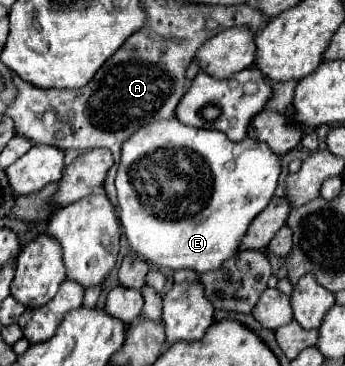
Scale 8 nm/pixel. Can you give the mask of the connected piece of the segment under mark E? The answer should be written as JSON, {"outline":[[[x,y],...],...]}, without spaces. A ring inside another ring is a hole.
{"outline":[[[177,117],[159,119],[157,123],[147,123],[123,143],[115,177],[121,225],[141,259],[163,269],[191,269],[203,275],[237,255],[249,223],[271,201],[279,173],[281,157],[257,139],[247,137],[233,143],[217,129],[189,127]],[[169,147],[189,149],[189,161],[195,161],[195,181],[187,185],[187,193],[181,199],[167,195],[151,199],[147,193],[133,193],[133,163]]]}

